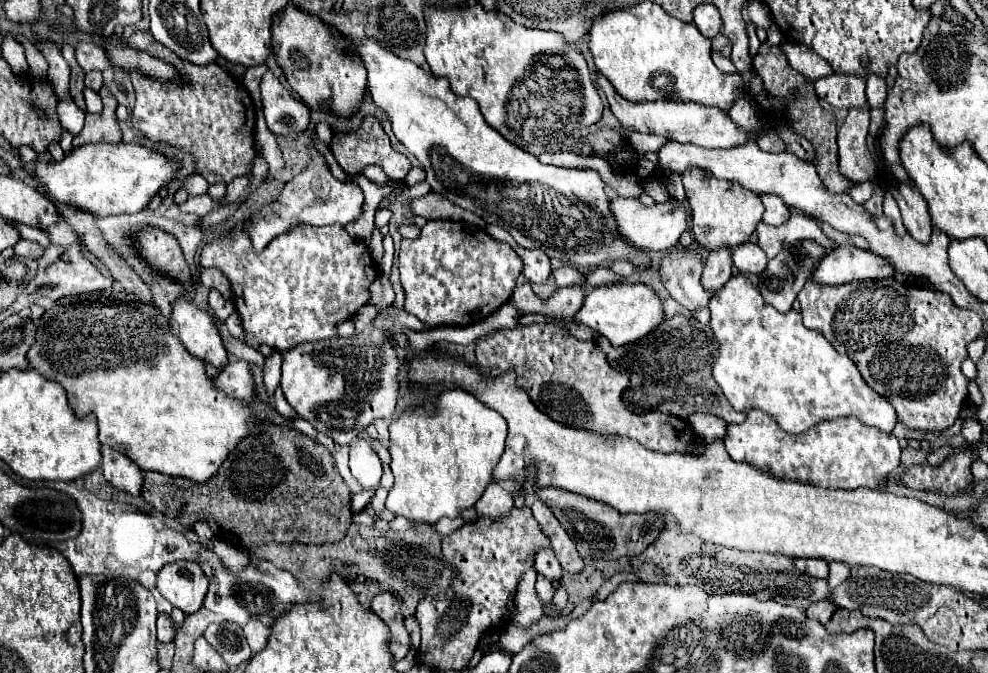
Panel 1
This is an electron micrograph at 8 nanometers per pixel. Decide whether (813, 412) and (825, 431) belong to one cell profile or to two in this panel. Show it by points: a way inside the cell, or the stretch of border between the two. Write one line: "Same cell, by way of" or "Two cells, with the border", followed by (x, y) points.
Two cells, with the border (794, 434), (806, 433), (816, 424), (826, 420), (849, 417)

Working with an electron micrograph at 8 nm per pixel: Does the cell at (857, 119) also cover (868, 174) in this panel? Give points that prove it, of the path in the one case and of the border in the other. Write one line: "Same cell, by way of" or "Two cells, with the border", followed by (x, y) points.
Same cell, by way of (868, 168)

